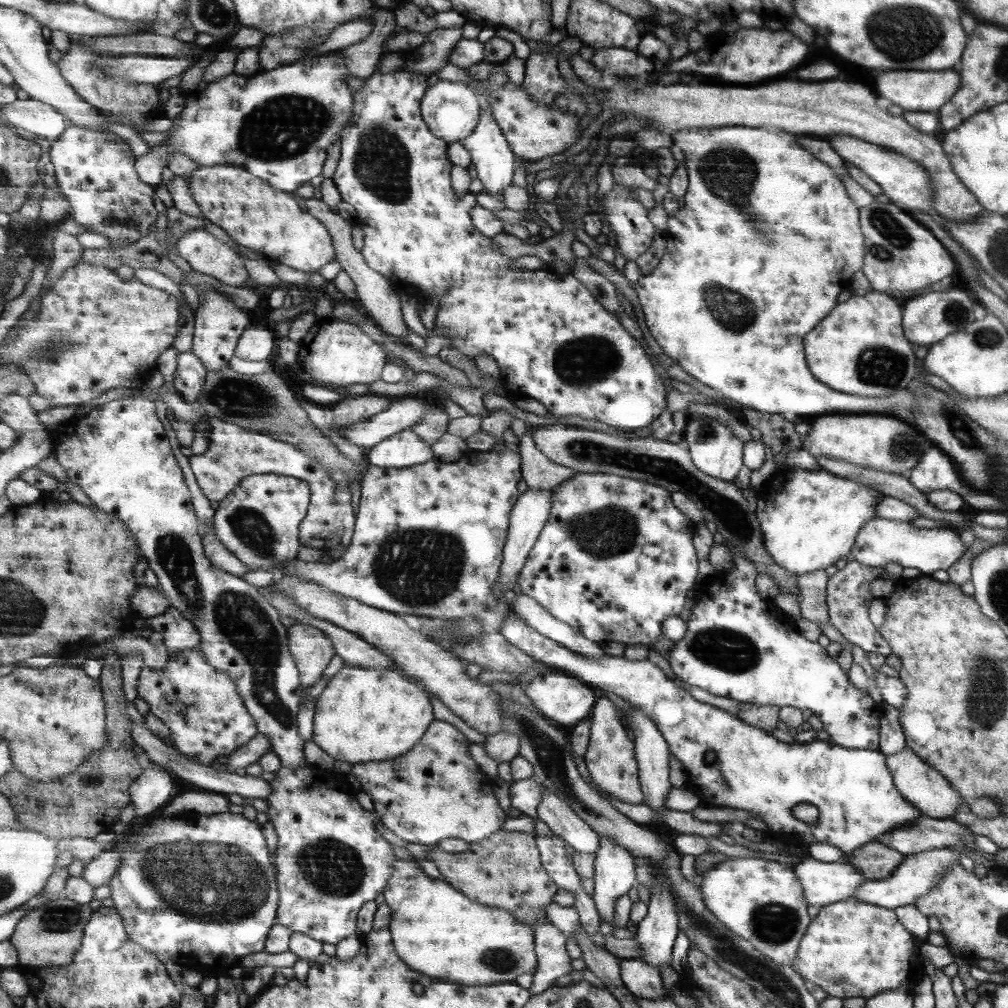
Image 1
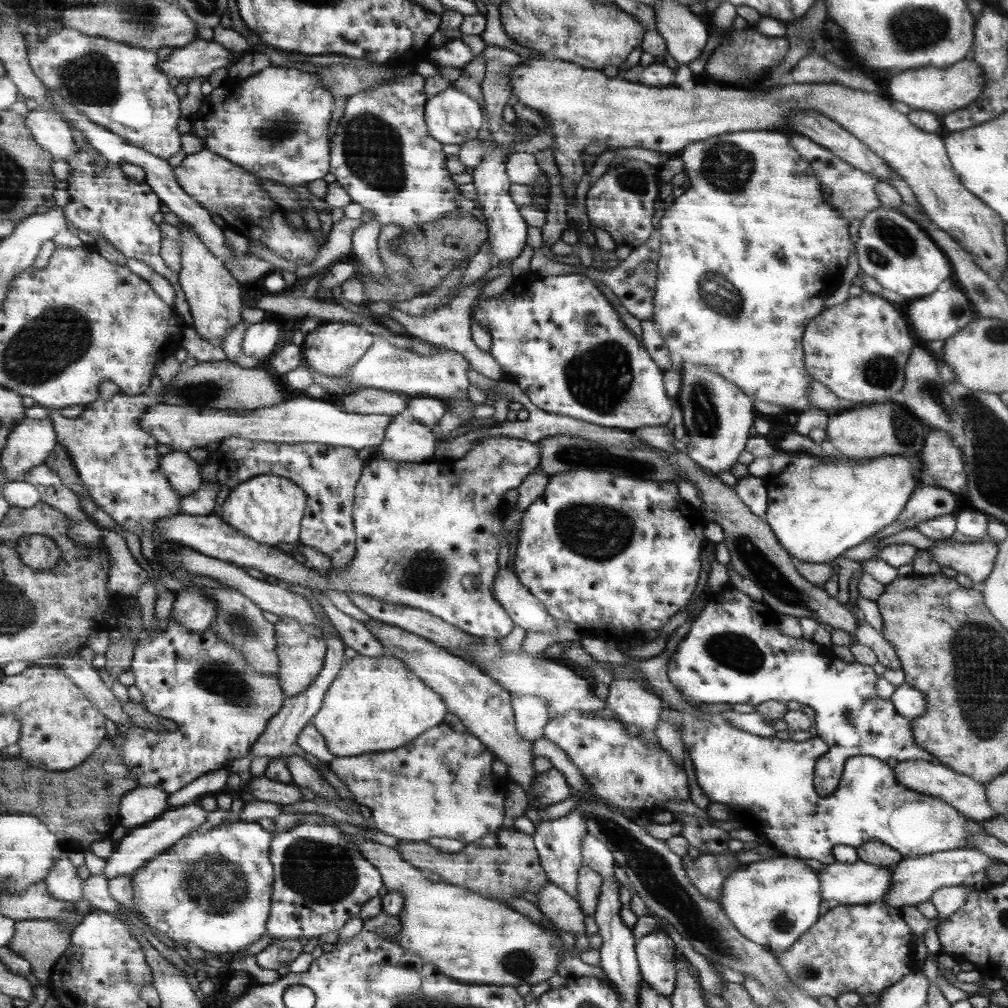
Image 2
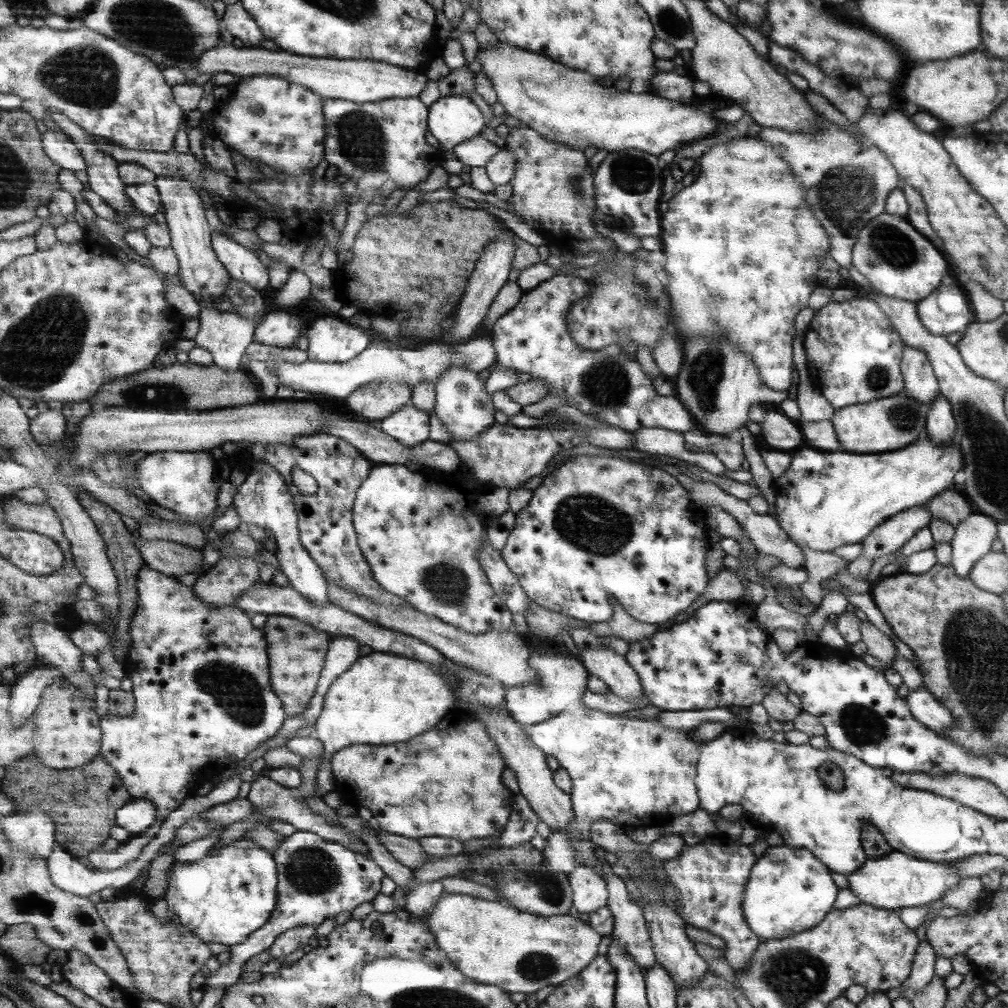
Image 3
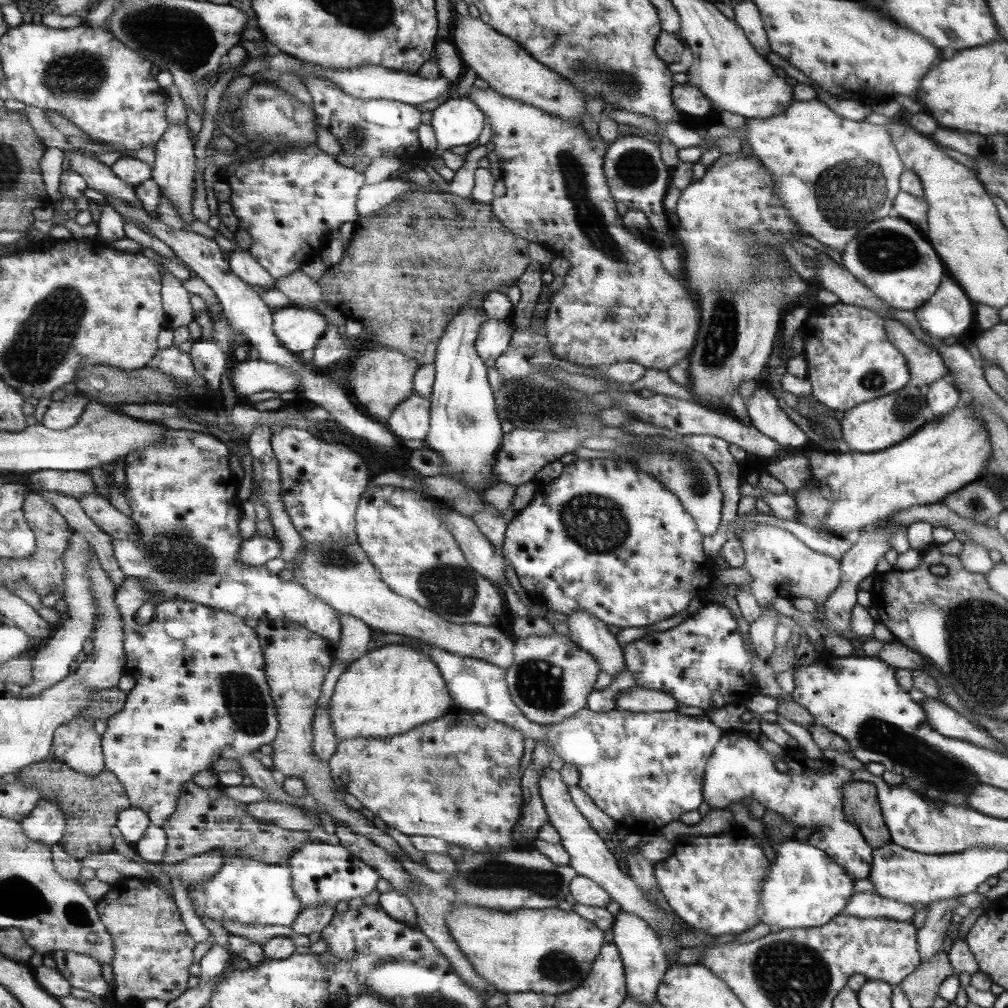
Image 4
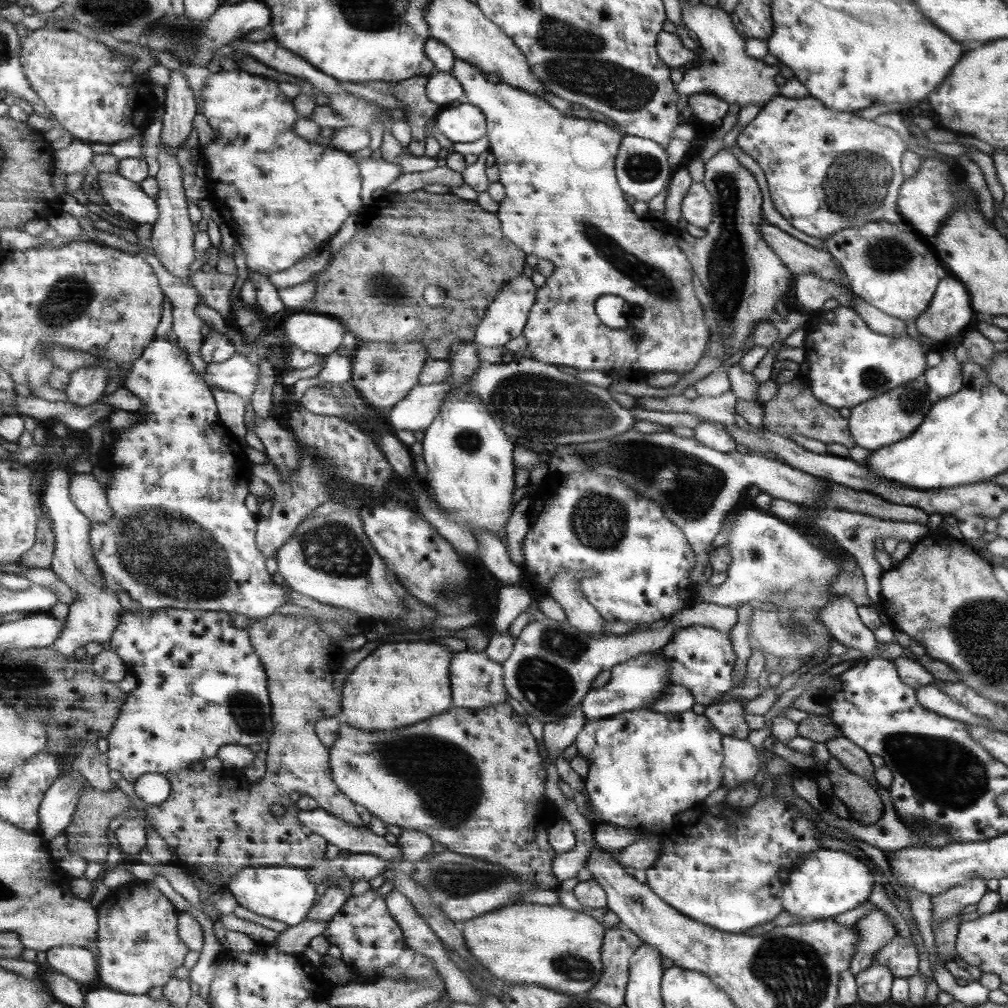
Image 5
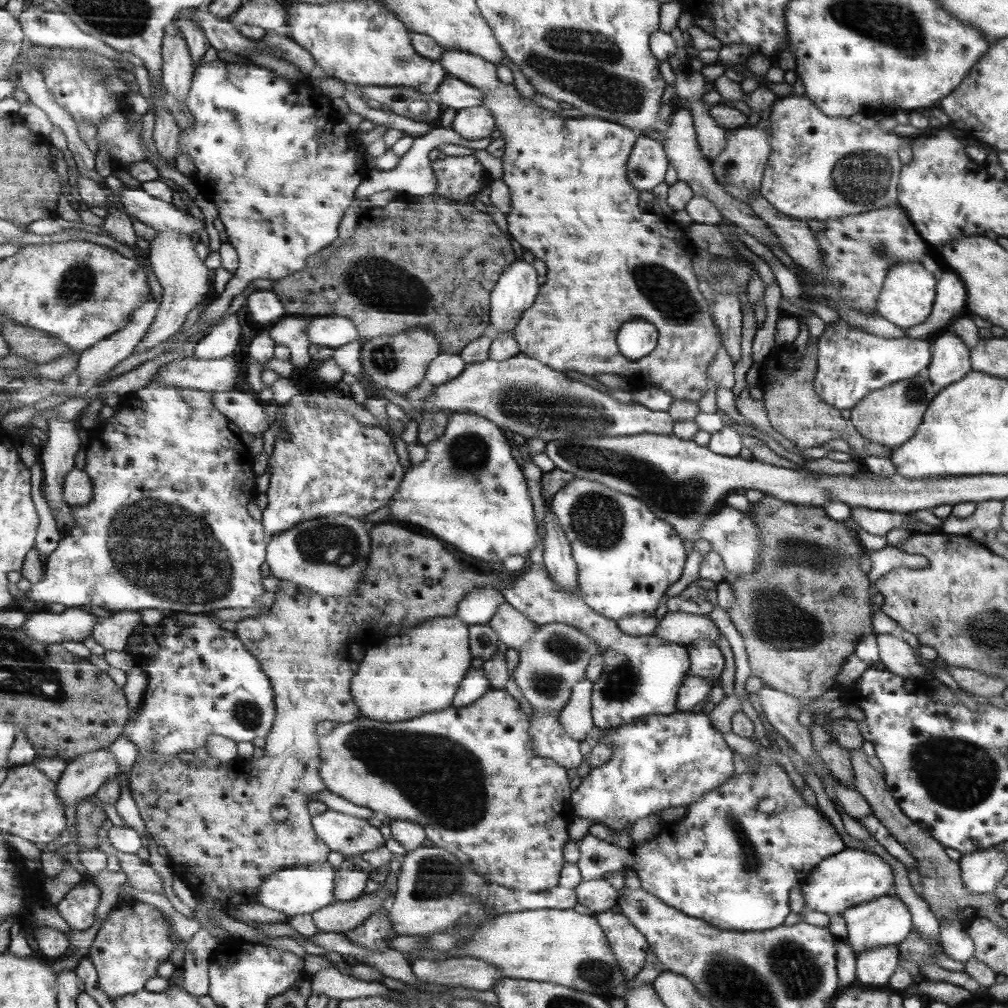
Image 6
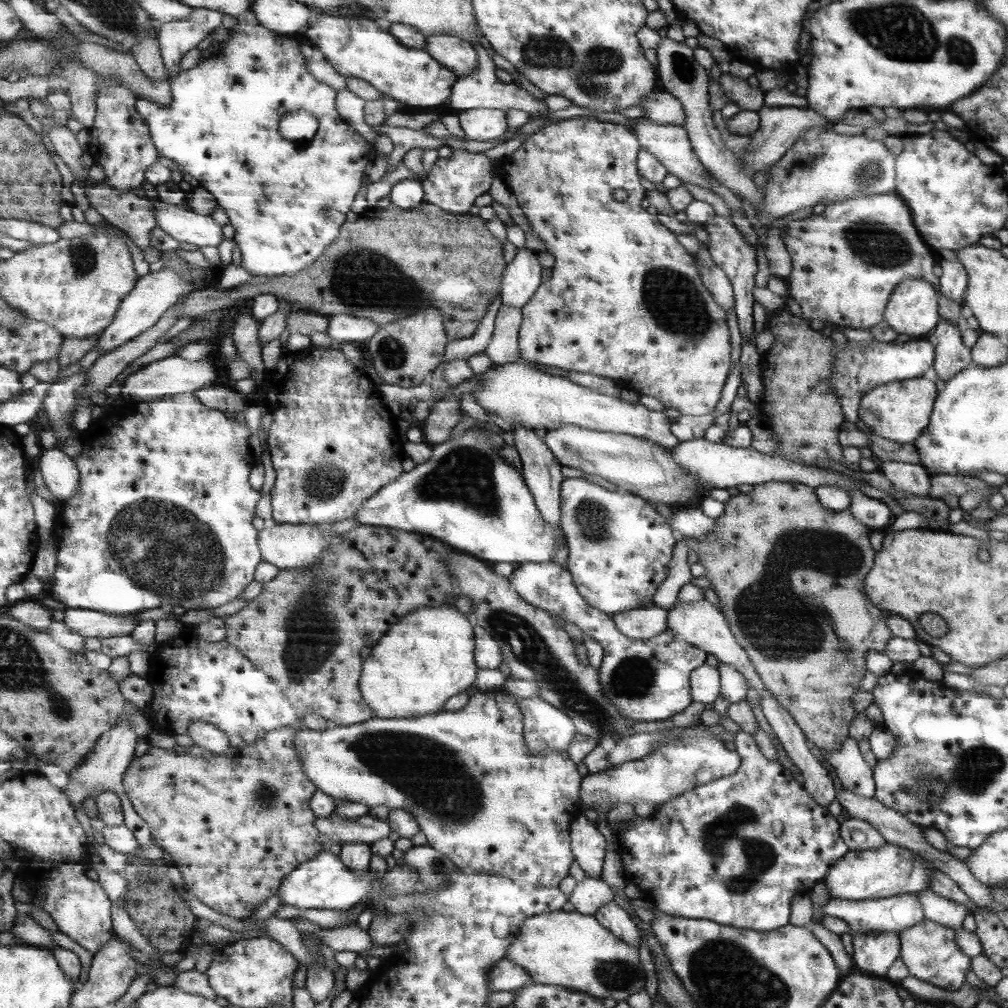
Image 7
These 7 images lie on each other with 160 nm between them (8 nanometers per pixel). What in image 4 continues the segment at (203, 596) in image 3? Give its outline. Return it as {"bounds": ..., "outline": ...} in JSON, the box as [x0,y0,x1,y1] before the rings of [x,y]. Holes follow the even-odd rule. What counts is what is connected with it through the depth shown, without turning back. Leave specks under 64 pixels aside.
{"bounds":[238,532,283,568],"outline":[[[257,532],[251,539],[245,539],[242,542],[242,550],[238,554],[238,560],[259,568],[265,566],[273,558],[282,558],[283,554],[282,543],[276,533],[274,536],[267,536]]]}

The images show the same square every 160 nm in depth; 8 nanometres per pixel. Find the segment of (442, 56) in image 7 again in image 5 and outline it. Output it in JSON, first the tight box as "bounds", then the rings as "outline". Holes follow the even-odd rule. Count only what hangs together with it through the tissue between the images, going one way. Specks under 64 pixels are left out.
{"bounds":[450,60,709,378],"outline":[[[456,60],[450,72],[455,80],[462,85],[467,103],[480,108],[486,117],[486,135],[489,141],[488,151],[493,153],[495,157],[495,167],[499,171],[499,183],[504,188],[504,198],[499,203],[497,214],[495,215],[500,224],[502,232],[514,245],[518,245],[523,252],[533,254],[537,258],[549,260],[553,263],[553,272],[546,278],[545,284],[536,290],[534,294],[535,300],[529,309],[526,323],[522,328],[522,334],[527,341],[526,355],[543,364],[555,365],[567,371],[572,370],[600,370],[606,373],[617,372],[623,377],[643,378],[647,372],[676,372],[686,373],[693,368],[693,364],[701,358],[707,340],[709,340],[709,332],[705,328],[703,322],[703,310],[697,302],[697,298],[693,296],[691,290],[691,265],[686,259],[685,253],[681,247],[675,244],[675,236],[673,234],[661,234],[659,230],[655,230],[653,226],[643,226],[641,220],[637,220],[631,212],[631,208],[625,204],[625,196],[618,186],[615,177],[615,167],[613,167],[613,158],[619,150],[619,142],[621,136],[614,128],[605,125],[601,121],[593,119],[581,119],[563,115],[542,98],[523,92],[522,89],[515,88],[513,85],[499,83],[490,83],[486,79],[486,74],[479,68],[475,68],[473,64],[469,64],[465,60]],[[613,295],[622,298],[628,305],[628,323],[625,328],[607,328],[603,326],[595,311],[593,310],[594,302],[600,296]]]}

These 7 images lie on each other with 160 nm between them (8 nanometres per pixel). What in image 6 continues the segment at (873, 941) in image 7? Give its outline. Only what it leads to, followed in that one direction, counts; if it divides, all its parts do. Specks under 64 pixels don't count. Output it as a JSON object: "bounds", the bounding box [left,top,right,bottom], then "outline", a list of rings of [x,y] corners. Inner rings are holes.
{"bounds":[855,946,898,987],"outline":[[[878,946],[855,957],[855,980],[858,985],[885,987],[898,965],[898,948]]]}

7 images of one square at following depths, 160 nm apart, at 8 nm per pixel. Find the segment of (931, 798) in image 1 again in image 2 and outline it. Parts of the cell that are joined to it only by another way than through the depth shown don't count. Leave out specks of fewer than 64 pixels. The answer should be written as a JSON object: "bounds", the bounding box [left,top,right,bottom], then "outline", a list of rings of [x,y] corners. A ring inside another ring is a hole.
{"bounds":[893,760,997,822],"outline":[[[903,760],[903,762],[895,764],[893,771],[899,784],[906,786],[913,792],[926,793],[929,796],[935,796],[939,800],[946,801],[947,804],[961,812],[962,816],[965,816],[967,820],[982,822],[993,819],[997,815],[997,812],[990,807],[989,801],[986,800],[985,785],[979,784],[971,776],[955,772],[938,762]]]}

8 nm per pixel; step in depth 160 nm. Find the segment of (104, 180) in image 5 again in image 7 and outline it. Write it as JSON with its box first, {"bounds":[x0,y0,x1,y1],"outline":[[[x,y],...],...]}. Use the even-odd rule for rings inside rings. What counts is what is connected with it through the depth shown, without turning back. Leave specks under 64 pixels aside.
{"bounds":[152,199,223,246],"outline":[[[152,199],[158,226],[178,242],[197,246],[219,246],[223,228],[210,215],[195,214],[185,203],[169,204]]]}

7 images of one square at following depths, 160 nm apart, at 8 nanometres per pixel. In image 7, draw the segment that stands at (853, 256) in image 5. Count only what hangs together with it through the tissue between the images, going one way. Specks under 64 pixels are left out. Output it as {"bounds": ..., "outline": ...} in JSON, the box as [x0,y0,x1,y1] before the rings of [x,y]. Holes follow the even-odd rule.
{"bounds":[885,279,938,338],"outline":[[[913,279],[903,280],[893,290],[885,308],[885,322],[897,334],[906,334],[910,338],[930,338],[929,330],[934,330],[933,326],[937,324],[937,302],[938,296],[935,296],[935,289],[925,280]]]}

